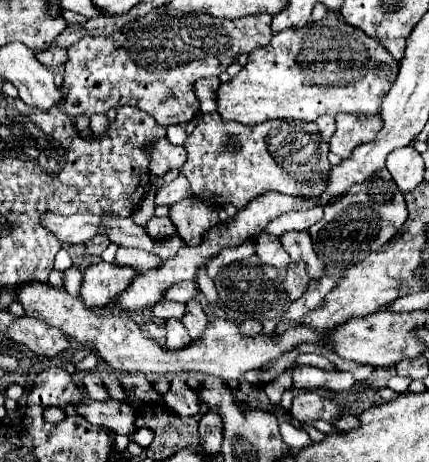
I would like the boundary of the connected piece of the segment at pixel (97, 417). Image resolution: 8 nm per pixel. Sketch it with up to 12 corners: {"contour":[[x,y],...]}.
{"contour":[[84,399],[76,411],[116,435],[138,431],[134,407]]}

